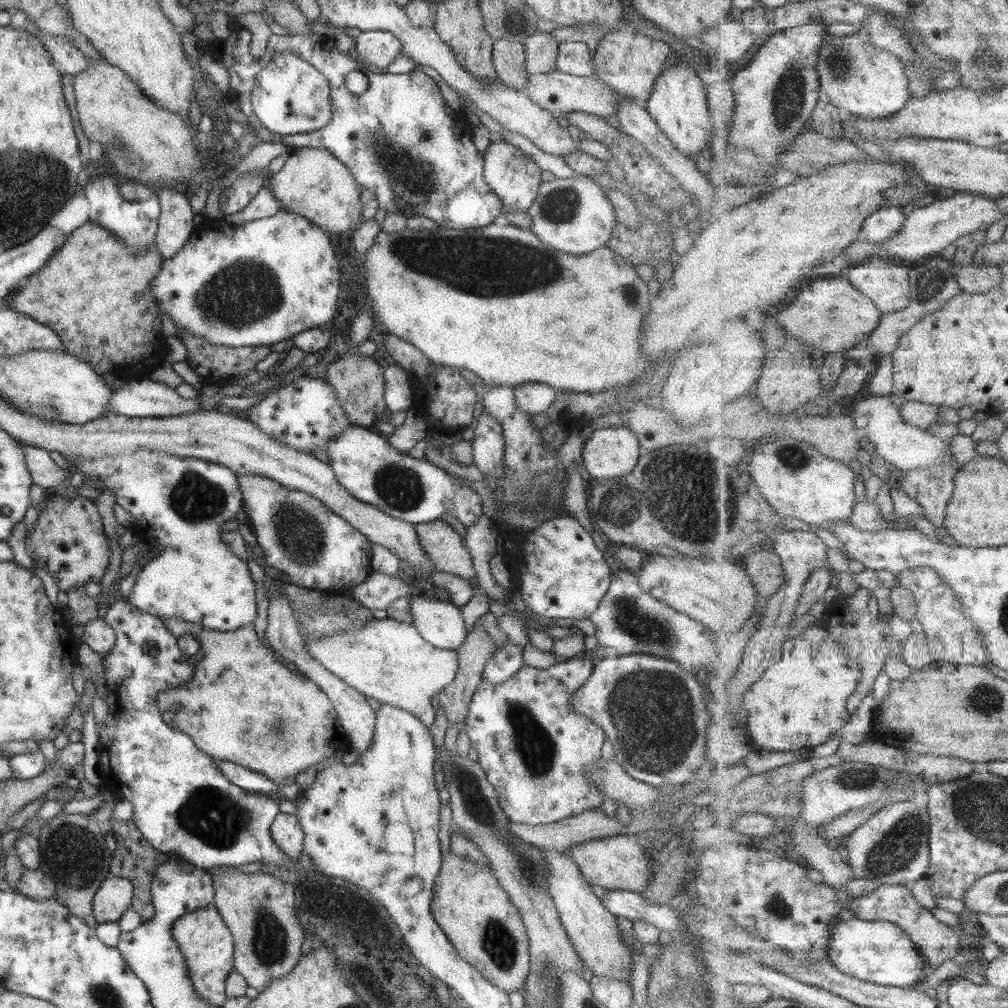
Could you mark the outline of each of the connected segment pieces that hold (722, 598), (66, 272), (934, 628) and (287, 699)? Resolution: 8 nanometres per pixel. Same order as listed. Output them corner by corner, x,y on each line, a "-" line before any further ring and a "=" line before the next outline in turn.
677,553
673,557
664,557
658,554
649,554
644,558
639,572
636,573
640,589
659,599
665,605
677,612
686,614
689,618
704,624
709,630
719,633
736,633
740,631
745,623
756,615
762,608
761,597
755,588
752,578
746,571
744,565
732,563
731,561
703,561
689,555
=
90,221
66,237
63,246
51,254
51,258
47,258
35,276
31,274
19,284
17,292
9,297
6,305
55,330
55,334
61,336
62,351
85,362
97,374
113,372
119,374
125,383
147,378
151,370
164,363
166,356
165,338
161,333
161,314
158,314
149,291
151,280
163,262
155,244
147,245
141,253
129,253
119,238
=
930,566
917,567
900,572
896,579
899,586
908,588
915,595
918,606
916,618
926,633
934,660
993,669
983,635
964,613
962,600
938,570
=
179,617
161,620
175,638
185,633
195,635
204,653
195,665
192,681
159,693
155,700
155,708
171,729
190,737
193,745
206,756
217,762
225,760
240,765
273,782
282,783
283,780
295,777
323,760
329,763
340,761
341,754
351,751
347,734
341,729
330,700
314,682
300,672
287,669
275,659
272,648
265,647
254,635
253,622
234,631
201,629
194,632
191,623

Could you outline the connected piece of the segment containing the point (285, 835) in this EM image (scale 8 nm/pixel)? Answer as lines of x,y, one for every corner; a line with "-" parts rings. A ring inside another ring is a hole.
280,812
270,826
271,841
291,860
297,860
302,850
303,832
292,814

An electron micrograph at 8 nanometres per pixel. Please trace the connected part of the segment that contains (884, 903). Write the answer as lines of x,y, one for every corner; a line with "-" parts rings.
878,885
874,891
864,896
850,899
847,908
853,912
853,917
867,921
887,921
899,925
918,946
919,952
928,962
929,970
941,966
945,960
953,958
959,948
964,948
961,944
961,932
955,932
947,924
939,922
930,909
914,897
911,886
906,885

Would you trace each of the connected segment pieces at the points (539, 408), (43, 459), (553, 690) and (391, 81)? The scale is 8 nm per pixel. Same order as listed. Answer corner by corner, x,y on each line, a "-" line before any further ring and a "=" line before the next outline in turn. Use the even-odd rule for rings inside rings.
522,382
512,389
515,406
530,416
545,412
555,400
557,391
542,382
=
20,445
24,450
26,467
33,484
54,490
61,490
66,486
65,471
53,463
46,450
=
582,656
568,660
560,660
545,670
521,665
521,668
519,668
511,678
508,678
505,682
499,684
492,685
483,678
479,681
471,698
470,706
468,707
463,732
467,735
470,746
475,748
475,752
478,754
477,760
479,760
479,767
485,774
487,782
493,787
493,790
495,790
496,797
498,798
498,805
509,821
524,825
544,825
557,822
558,820
567,817
577,816
587,809
593,810
601,804
603,800
602,792
588,782
589,779
587,779
587,776
589,776
589,770
597,764
597,760
600,758
599,750
601,750
602,741
605,740
605,736
603,731
599,729
599,726
591,723
591,721
585,719
585,717
579,715
579,713
575,713
575,711
569,707
569,698
571,698
571,694
587,680
593,667
594,662
591,661
589,657
=
247,34
247,58
237,60
231,58
231,65
227,66
230,83
229,94
233,96
233,102
238,104
239,110
245,114
248,124
253,128
257,138
265,142
279,143
279,134
267,130
259,119
253,114
250,105
250,92
260,70
268,65
273,54
287,52
293,53
301,60
315,67
315,70
328,80
329,83
329,108
331,108
331,120
327,126
315,130
315,138
319,138
319,148
332,154
353,175
355,182
364,190
373,193
378,207
386,215
399,214
406,219
423,216
435,222
438,227
445,229
471,229
481,228
493,223
493,220
502,214
497,195
487,186
482,173
481,153
476,151
469,138
463,138
463,128
459,124
459,112
445,104
437,84
425,75
419,67
403,74
375,74
366,75
367,88
359,94
349,92
345,86
345,75
355,70
355,61
349,59
346,54
339,53
333,45
333,39
319,35
315,46
310,38
283,36
277,38
274,34
268,38
266,51
255,60
-
275,45
274,50
270,46

